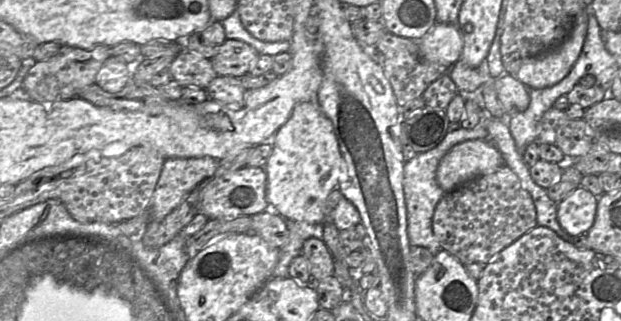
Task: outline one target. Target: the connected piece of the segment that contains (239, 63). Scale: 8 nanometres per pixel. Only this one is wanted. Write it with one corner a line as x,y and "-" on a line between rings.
226,39
210,60
217,76
241,78
248,74
258,56
258,51
249,44
240,40

